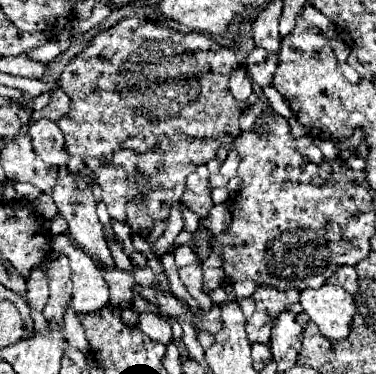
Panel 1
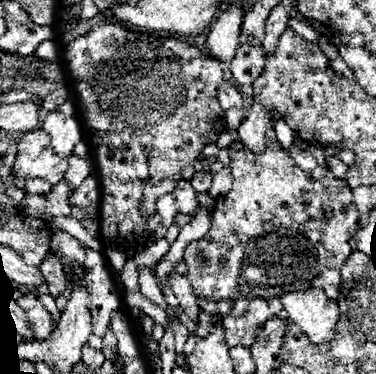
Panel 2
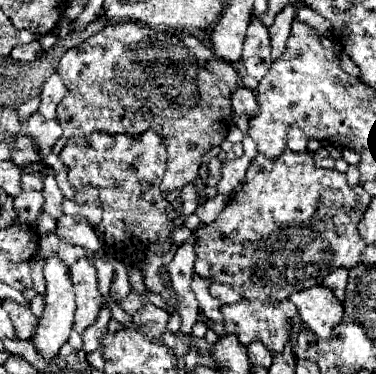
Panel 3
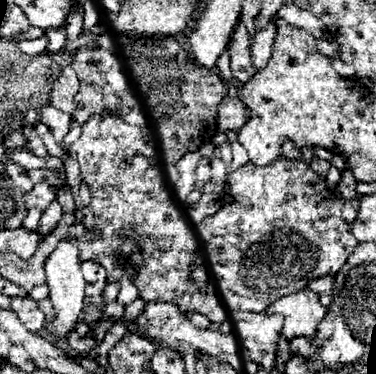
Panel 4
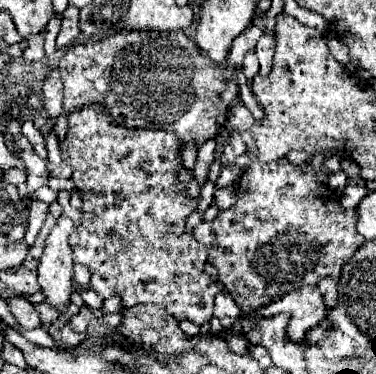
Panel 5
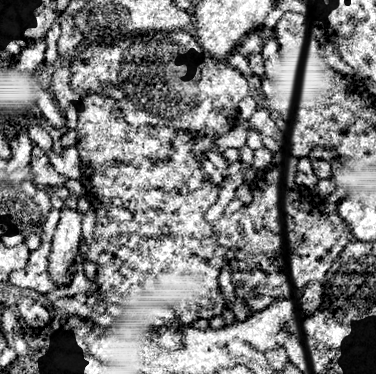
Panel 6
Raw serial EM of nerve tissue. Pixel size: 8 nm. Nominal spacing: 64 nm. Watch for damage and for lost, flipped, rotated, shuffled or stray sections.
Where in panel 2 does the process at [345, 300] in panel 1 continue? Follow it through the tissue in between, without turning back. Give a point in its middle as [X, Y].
[313, 310]

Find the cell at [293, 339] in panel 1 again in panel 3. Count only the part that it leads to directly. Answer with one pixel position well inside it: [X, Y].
[281, 373]

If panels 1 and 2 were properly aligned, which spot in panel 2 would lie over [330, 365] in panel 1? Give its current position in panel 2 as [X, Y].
[320, 367]

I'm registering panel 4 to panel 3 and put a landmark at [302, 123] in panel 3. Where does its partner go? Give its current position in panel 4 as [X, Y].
[294, 126]

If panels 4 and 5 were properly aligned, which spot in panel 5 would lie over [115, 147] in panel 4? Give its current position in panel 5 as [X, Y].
[99, 152]

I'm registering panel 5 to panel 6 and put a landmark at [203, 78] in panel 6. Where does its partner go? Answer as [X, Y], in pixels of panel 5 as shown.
[195, 78]

